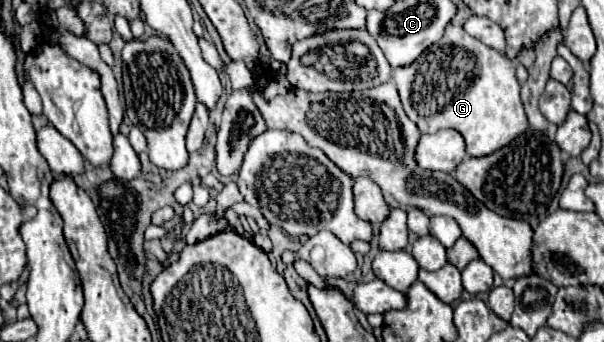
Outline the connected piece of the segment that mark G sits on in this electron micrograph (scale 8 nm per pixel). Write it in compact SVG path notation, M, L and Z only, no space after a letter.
M448 24L440 42L426 48L418 56L418 60L414 60L410 66L394 70L392 78L400 92L406 116L418 126L422 134L432 134L438 132L440 128L452 128L464 136L466 154L482 158L504 148L506 144L510 144L514 138L518 138L528 130L524 106L520 100L520 84L516 80L514 70L516 70L514 62L508 60L504 54L466 34L462 26Z

